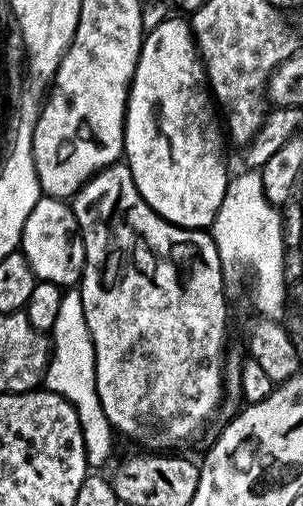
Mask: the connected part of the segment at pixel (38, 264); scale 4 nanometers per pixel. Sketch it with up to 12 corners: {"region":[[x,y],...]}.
{"region":[[40,196],[21,253],[40,282],[82,279],[83,237],[64,199]]}

